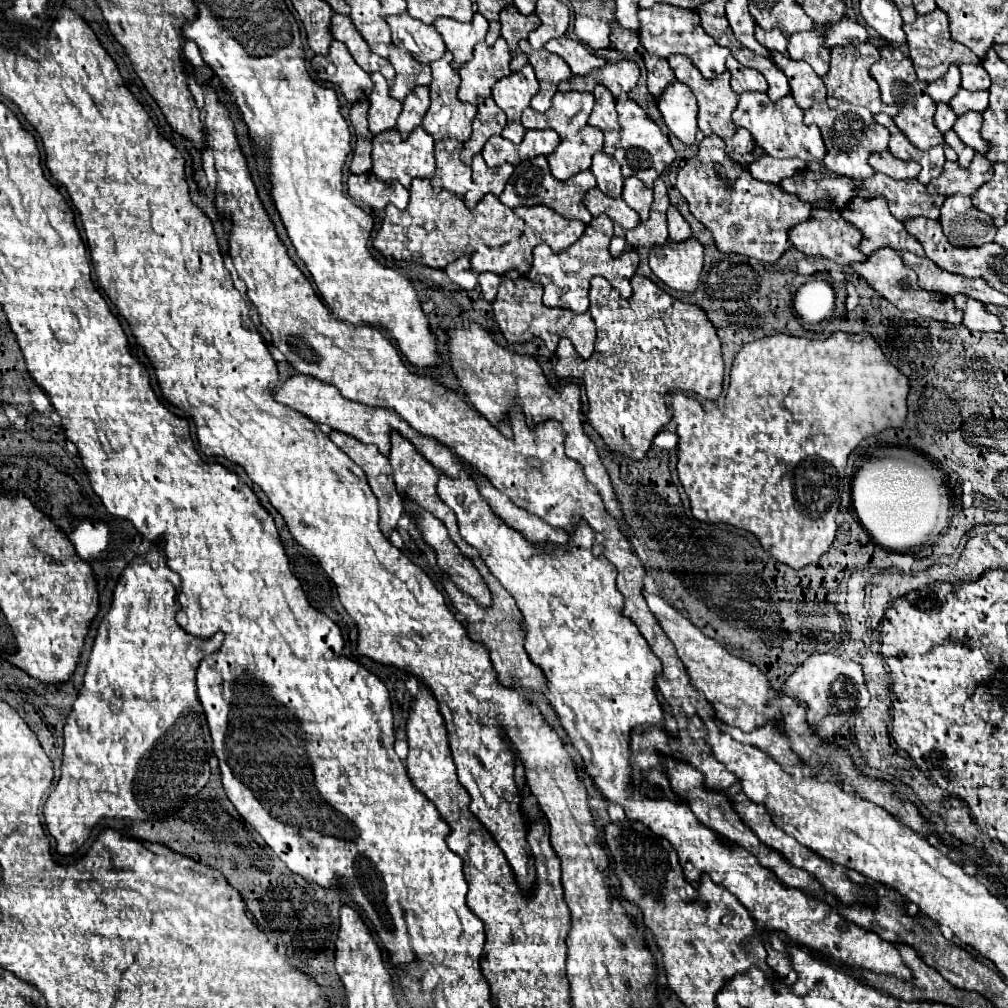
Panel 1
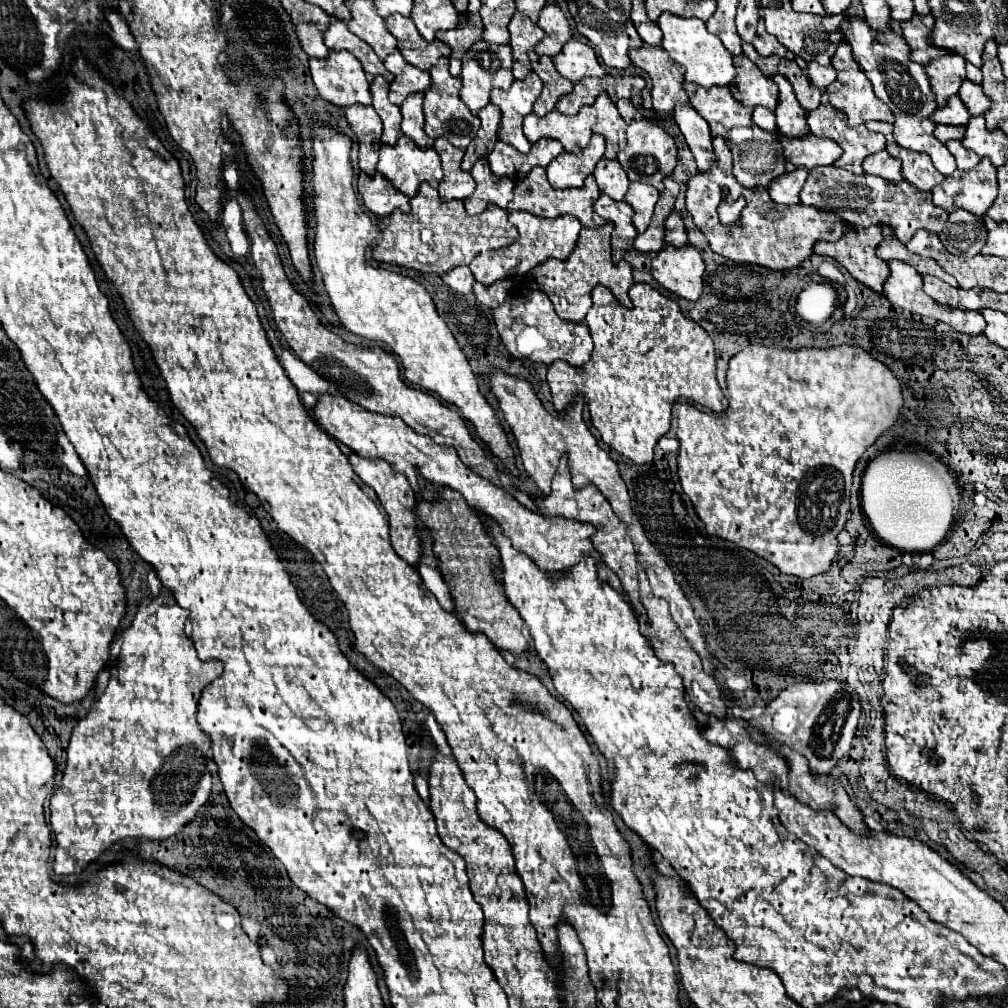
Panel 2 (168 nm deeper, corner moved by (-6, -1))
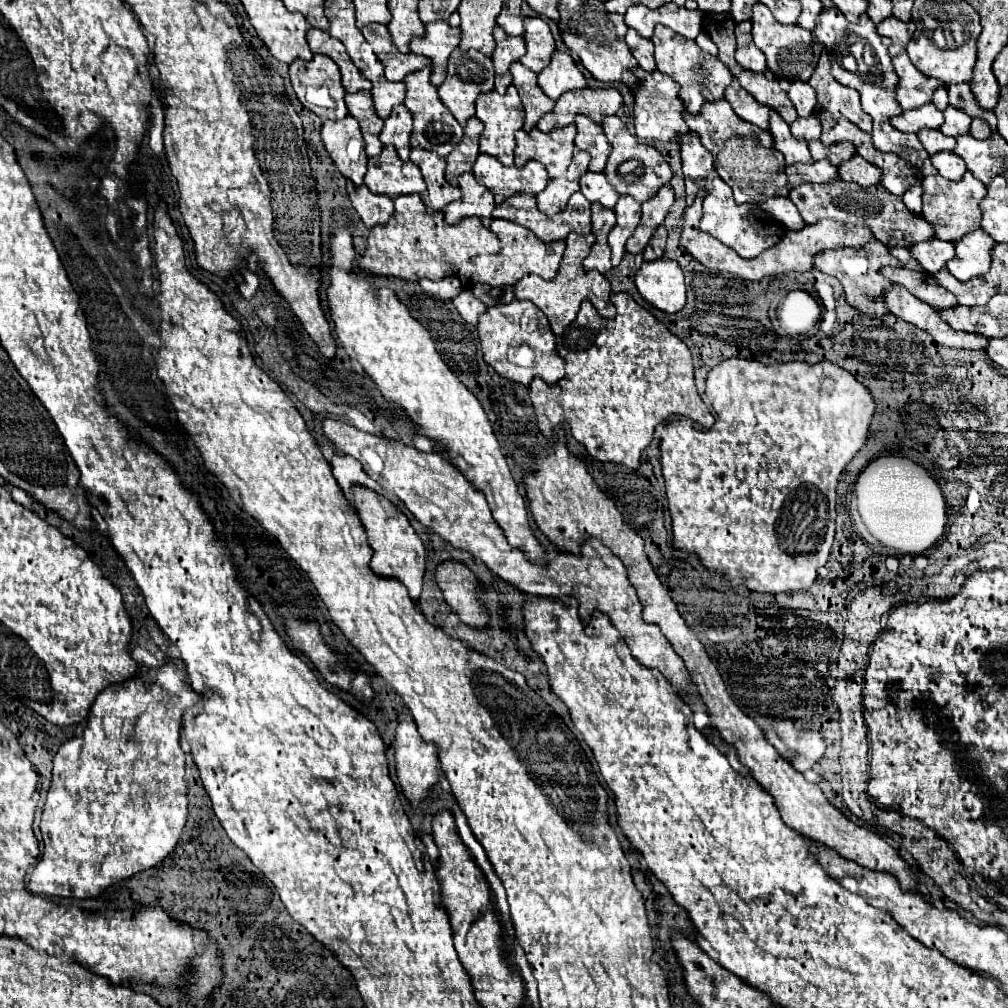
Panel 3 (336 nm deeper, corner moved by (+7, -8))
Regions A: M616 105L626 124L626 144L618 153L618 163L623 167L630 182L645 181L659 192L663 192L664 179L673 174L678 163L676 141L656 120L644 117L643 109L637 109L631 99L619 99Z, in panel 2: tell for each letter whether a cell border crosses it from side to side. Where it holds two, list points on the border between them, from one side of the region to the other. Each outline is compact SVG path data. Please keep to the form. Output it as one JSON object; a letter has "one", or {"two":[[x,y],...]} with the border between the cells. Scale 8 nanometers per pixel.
{"A":"one"}

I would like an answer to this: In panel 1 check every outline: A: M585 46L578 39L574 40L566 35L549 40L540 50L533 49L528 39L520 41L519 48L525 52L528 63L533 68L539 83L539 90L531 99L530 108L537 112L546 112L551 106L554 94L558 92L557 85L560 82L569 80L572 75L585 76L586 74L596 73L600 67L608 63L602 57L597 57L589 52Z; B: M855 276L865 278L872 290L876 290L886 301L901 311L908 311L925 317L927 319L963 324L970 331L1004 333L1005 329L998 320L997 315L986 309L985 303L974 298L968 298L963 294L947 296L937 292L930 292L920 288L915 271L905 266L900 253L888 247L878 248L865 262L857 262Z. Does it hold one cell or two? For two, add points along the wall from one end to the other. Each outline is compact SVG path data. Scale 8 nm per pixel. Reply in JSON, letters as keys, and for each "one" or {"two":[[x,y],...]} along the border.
{"A":{"two":[[544,47],[550,52],[555,53],[566,64],[572,74]]},"B":{"two":[[952,296],[953,303],[963,314],[962,322]]}}

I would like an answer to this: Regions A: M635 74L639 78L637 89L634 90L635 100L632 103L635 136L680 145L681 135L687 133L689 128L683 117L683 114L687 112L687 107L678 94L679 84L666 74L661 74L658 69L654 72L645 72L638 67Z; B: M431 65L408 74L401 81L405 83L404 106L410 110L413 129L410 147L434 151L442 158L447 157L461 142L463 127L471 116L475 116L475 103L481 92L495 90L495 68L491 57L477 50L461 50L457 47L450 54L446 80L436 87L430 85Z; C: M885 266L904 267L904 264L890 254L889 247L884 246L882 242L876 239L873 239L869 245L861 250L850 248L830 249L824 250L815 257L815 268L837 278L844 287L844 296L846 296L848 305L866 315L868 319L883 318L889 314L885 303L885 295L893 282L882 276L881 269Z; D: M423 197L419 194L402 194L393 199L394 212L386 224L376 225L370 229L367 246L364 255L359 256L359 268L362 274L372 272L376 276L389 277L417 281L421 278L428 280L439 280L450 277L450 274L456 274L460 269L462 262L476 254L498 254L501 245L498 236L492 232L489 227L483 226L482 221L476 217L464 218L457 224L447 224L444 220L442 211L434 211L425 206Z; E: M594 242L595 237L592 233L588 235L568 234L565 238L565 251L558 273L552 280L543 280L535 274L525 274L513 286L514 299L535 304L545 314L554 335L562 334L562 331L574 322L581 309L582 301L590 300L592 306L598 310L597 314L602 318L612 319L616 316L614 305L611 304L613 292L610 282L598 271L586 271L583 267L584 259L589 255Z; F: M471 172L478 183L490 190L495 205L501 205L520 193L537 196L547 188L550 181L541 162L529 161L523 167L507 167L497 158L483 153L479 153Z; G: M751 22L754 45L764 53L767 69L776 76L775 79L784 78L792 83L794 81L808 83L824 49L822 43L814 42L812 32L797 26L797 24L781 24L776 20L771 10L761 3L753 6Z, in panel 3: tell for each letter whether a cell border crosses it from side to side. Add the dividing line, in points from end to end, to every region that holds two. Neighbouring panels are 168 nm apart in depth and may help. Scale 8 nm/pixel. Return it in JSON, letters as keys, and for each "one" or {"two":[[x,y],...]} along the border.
{"A":"one","B":{"two":[[437,87],[436,92],[441,103],[463,126]]},"C":"one","D":"one","E":"one","F":"one","G":"one"}

